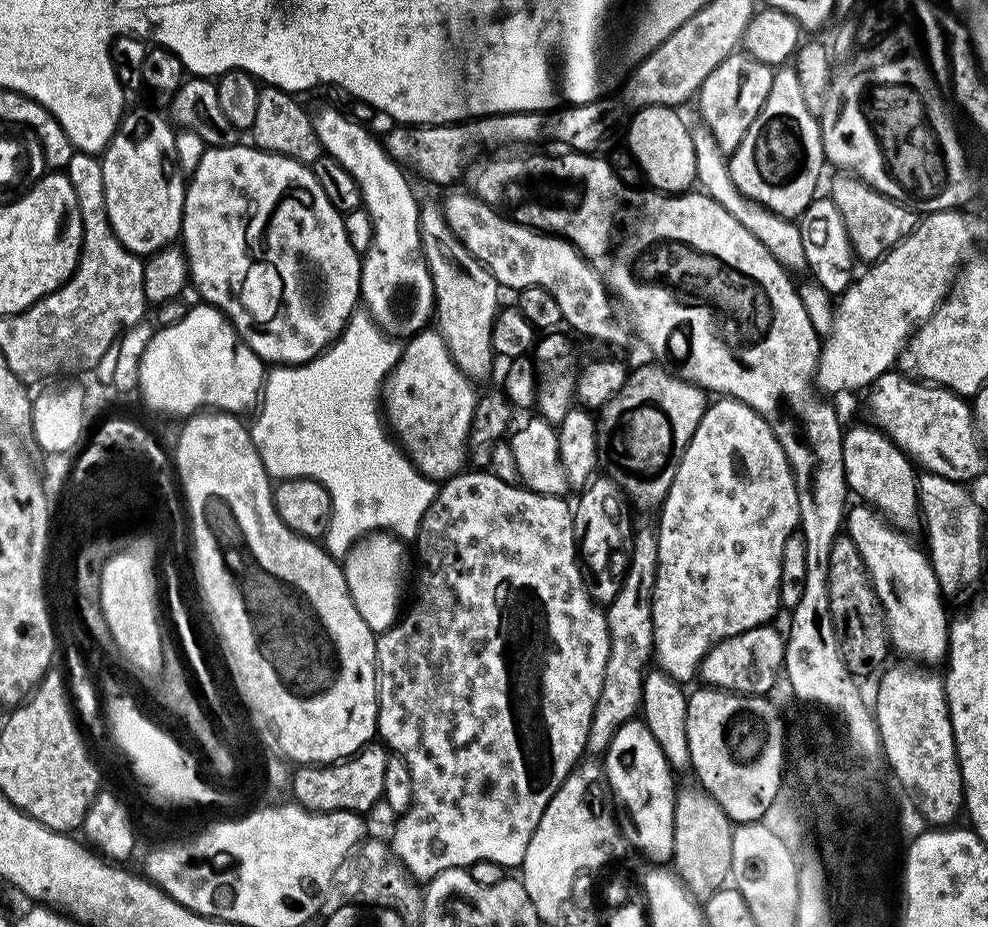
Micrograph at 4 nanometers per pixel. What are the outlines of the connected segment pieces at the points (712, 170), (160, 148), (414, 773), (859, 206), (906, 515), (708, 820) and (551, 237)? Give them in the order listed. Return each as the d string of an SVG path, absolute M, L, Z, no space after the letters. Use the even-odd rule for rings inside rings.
M703 126L693 127L692 141L696 155L696 178L699 187L710 198L714 198L714 202L721 204L731 216L738 218L738 222L742 222L742 226L746 226L746 230L750 230L750 234L754 234L754 238L758 238L758 242L762 242L762 246L766 246L766 250L770 250L770 254L774 254L774 258L783 268L794 274L802 270L804 272L808 268L808 264L802 246L799 223L787 216L774 214L769 208L763 208L760 204L748 200L741 194L738 186L734 186L734 182L730 178L729 157L718 146L718 142L714 142L714 138L707 128Z
M148 108L125 111L120 124L100 156L102 186L106 190L106 214L110 214L110 226L118 234L118 242L136 256L147 258L158 250L169 247L172 239L180 236L180 223L184 217L185 173L176 163L176 132L167 119Z
M465 470L451 476L449 480L443 481L437 487L436 497L432 500L432 505L426 510L422 522L415 529L416 532L416 560L420 563L420 573L416 576L416 597L412 600L412 605L407 605L406 611L397 619L392 627L385 632L379 633L376 637L376 690L378 699L378 714L376 715L376 730L379 739L395 755L410 766L410 778L413 782L412 803L399 817L396 829L392 832L390 839L390 852L393 857L402 865L404 871L416 882L427 882L436 877L442 870L447 868L463 868L465 870L474 862L494 862L502 866L505 870L519 869L523 862L523 855L530 843L530 838L534 835L534 830L538 827L539 819L542 818L543 811L547 804L555 796L555 792L562 786L564 780L571 774L572 769L581 763L588 746L588 734L590 732L590 722L598 702L598 694L602 694L602 682L606 674L606 660L610 654L610 634L608 633L608 618L603 607L597 606L592 598L591 591L584 583L580 573L580 562L578 559L578 545L574 538L574 526L572 525L573 509L567 504L564 496L547 496L532 492L529 488L520 484L507 484L498 478L491 470Z
M836 174L830 197L842 216L855 255L864 262L875 262L885 256L897 242L905 240L918 223L917 213L909 205L891 200L851 174Z
M875 426L867 427L849 427L844 433L844 481L855 495L857 492L864 499L861 501L865 505L875 508L892 527L900 529L905 534L911 533L911 528L919 529L922 524L917 469L908 455L889 436L884 435Z
M699 786L682 787L675 793L671 867L689 895L697 902L710 899L719 888L729 883L731 874L731 840L733 821L718 806L710 793Z
M471 191L456 192L453 196L443 197L442 207L444 217L454 230L454 234L490 270L492 277L499 282L501 289L519 290L521 288L541 288L550 294L554 294L554 302L558 302L558 310L562 310L562 321L569 324L576 332L584 336L590 336L594 340L602 340L606 344L624 344L630 336L630 317L618 303L615 296L608 291L604 279L593 268L592 263L586 259L571 242L562 236L541 232L535 228L529 228L527 224L520 224L516 220L501 214L497 209L491 208L482 202Z

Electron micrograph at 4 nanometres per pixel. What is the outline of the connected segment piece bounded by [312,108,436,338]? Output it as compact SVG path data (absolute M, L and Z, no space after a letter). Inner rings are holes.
M320 108L312 116L323 155L334 158L358 182L362 206L374 222L374 238L363 253L360 294L363 307L379 328L393 338L411 338L429 327L436 311L434 282L422 252L420 203L412 193L405 169L392 159L383 143L336 108Z

